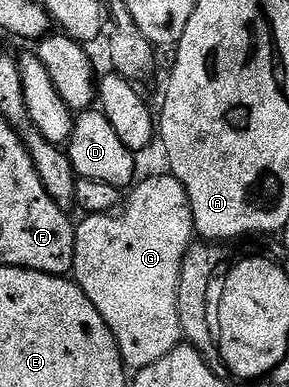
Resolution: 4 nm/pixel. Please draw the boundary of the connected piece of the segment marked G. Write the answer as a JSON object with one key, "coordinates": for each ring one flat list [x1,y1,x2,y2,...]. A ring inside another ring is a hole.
{"coordinates":[[171,174,164,175,153,176,150,180,145,181,142,179,128,193,123,207,116,214,86,215,84,217,86,220,82,224,78,223,75,228,75,254,73,255,72,279,81,287,83,294,87,294,87,298,91,298,91,306,95,306,95,310,99,310,103,322,107,322,107,326,117,343,117,348,121,351,121,361,125,363,126,369,129,370,140,370,151,366,155,362,159,362,159,358,171,354,171,350,175,350,183,340,181,311,179,310,179,302,177,301,177,291,181,285,181,267,185,265,185,255,187,255,195,240,193,211,191,210,191,202,187,198,187,190,183,186,183,182,179,182]]}

